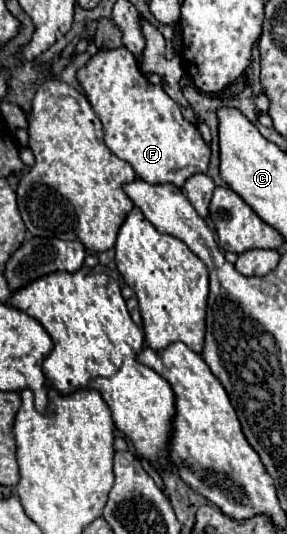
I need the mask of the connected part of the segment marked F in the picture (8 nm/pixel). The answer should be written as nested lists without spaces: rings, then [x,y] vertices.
[[[100,49],[76,71],[88,103],[104,125],[104,143],[120,159],[128,161],[136,175],[148,183],[174,183],[178,187],[194,173],[206,173],[210,147],[188,123],[180,107],[160,85],[148,83],[128,49]]]

